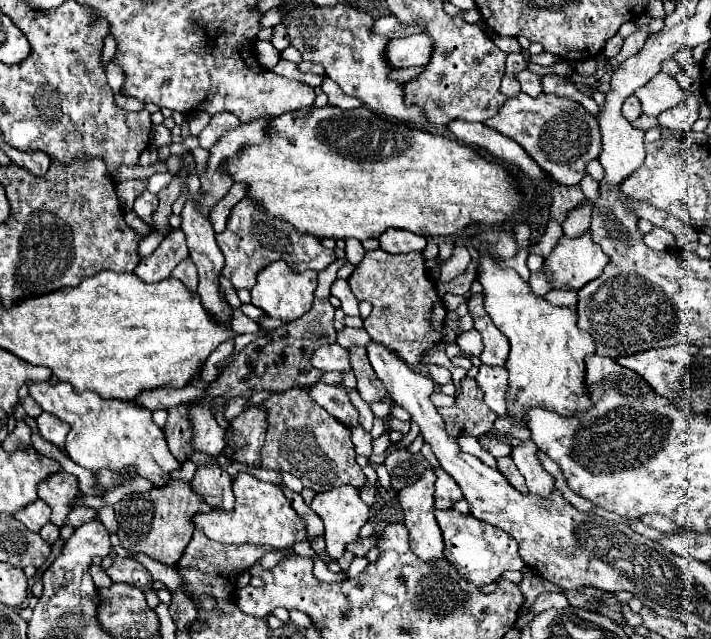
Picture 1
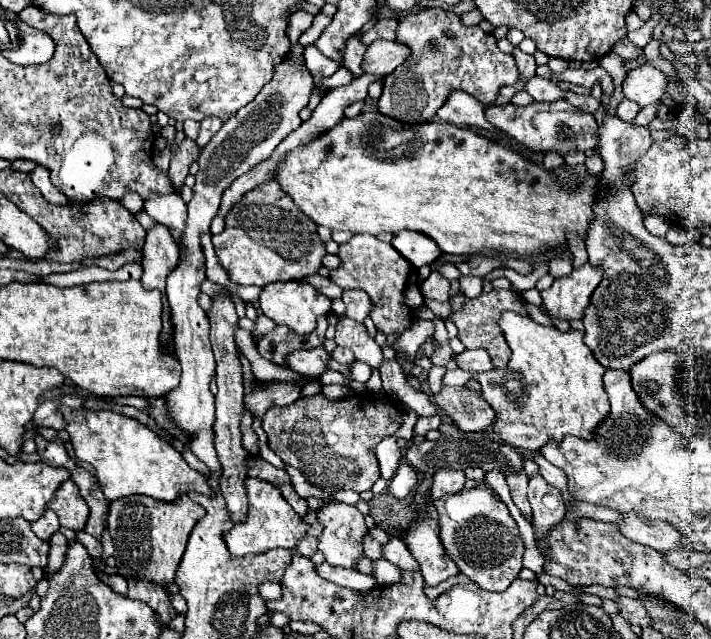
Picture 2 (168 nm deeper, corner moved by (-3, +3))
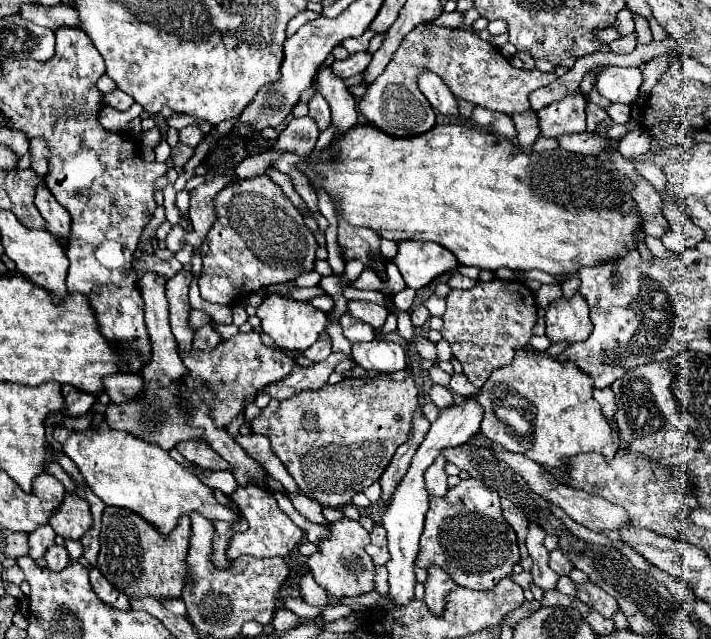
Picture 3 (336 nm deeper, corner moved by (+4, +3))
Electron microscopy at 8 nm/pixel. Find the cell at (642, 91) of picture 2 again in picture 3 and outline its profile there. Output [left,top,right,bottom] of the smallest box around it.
[595,67,643,105]

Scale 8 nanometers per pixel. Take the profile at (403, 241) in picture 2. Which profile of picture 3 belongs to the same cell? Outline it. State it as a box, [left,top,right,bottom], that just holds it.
[395,243,459,289]

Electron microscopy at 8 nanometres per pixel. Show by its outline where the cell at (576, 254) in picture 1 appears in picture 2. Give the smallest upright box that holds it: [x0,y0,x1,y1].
[540,261,602,319]

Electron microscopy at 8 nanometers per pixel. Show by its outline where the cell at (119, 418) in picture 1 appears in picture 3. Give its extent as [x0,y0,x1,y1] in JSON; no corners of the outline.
[53,425,239,537]

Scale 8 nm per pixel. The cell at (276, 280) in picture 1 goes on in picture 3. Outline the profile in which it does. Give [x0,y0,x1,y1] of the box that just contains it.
[257,295,327,351]

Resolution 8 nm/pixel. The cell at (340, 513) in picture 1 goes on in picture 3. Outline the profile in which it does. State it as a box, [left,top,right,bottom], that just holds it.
[309,519,375,597]

